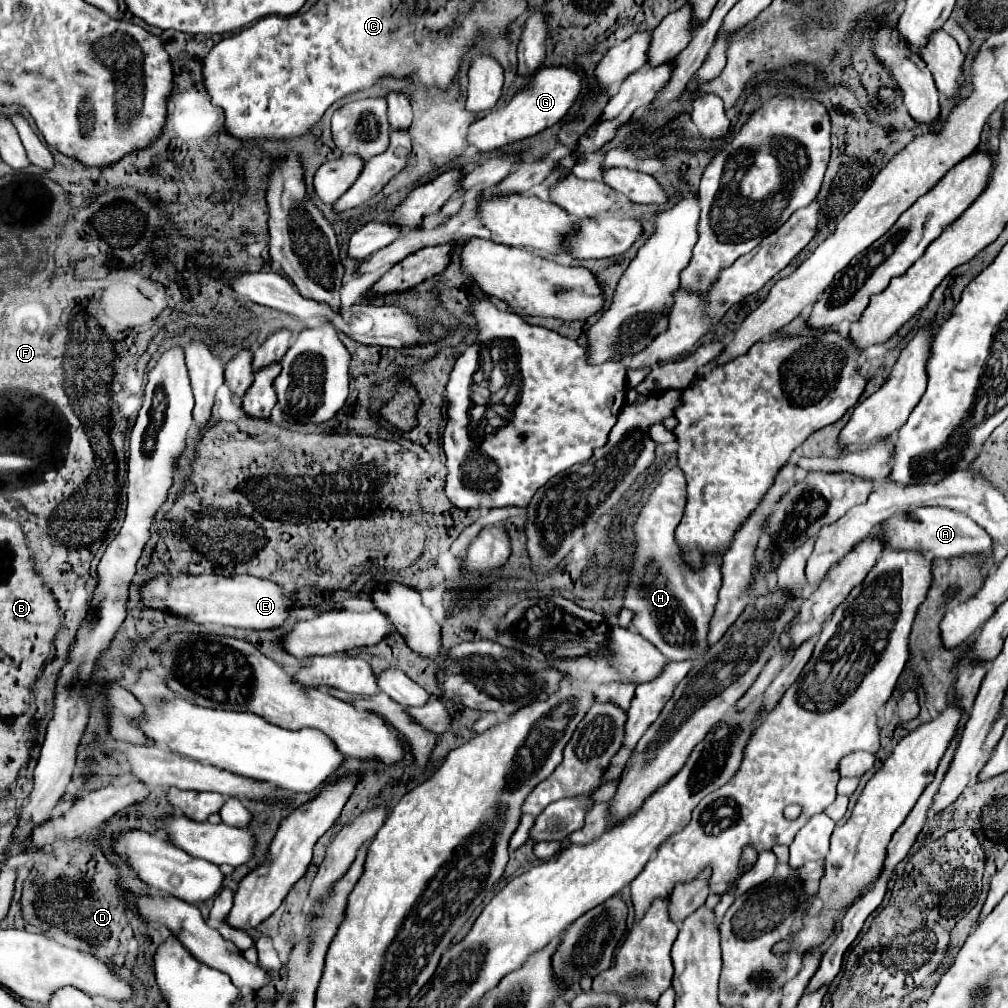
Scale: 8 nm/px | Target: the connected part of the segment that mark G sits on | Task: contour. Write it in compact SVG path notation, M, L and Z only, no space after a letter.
M540 67L526 87L522 87L506 105L490 111L482 119L474 121L468 129L468 141L480 151L494 151L510 141L522 141L532 137L568 115L568 109L582 93L582 77L570 67Z

